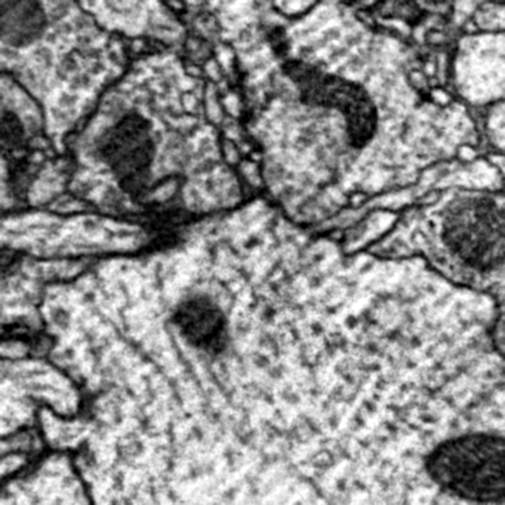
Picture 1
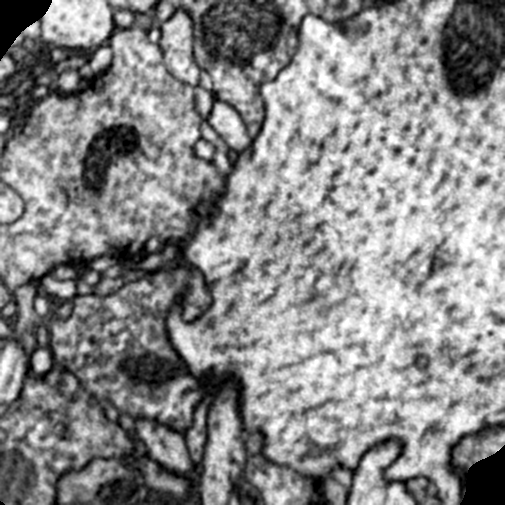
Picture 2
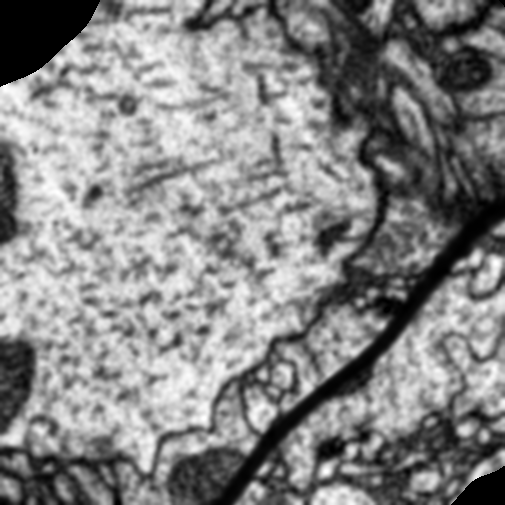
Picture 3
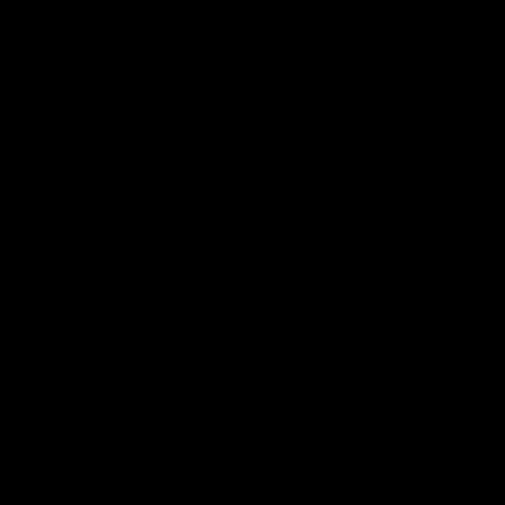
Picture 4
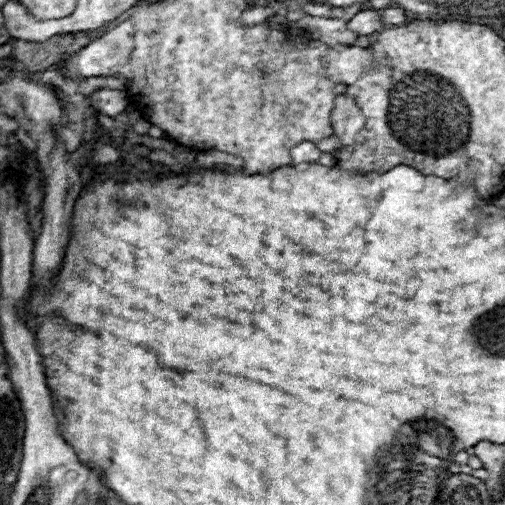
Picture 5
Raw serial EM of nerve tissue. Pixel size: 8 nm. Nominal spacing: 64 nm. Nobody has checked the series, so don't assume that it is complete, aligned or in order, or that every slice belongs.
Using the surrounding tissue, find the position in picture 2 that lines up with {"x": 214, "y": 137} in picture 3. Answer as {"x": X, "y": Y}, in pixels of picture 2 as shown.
{"x": 332, "y": 358}

